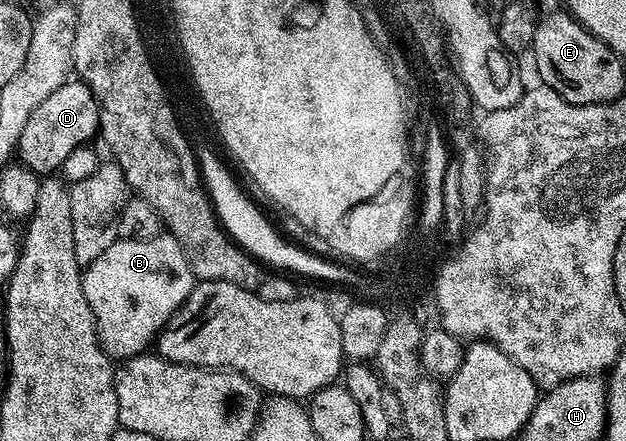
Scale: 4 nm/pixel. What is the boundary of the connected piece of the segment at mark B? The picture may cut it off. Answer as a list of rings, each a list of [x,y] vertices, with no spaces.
[[[169,233],[151,239],[115,238],[108,249],[85,264],[81,274],[98,344],[114,361],[143,354],[169,321],[170,314],[188,298],[196,282],[182,246]]]

